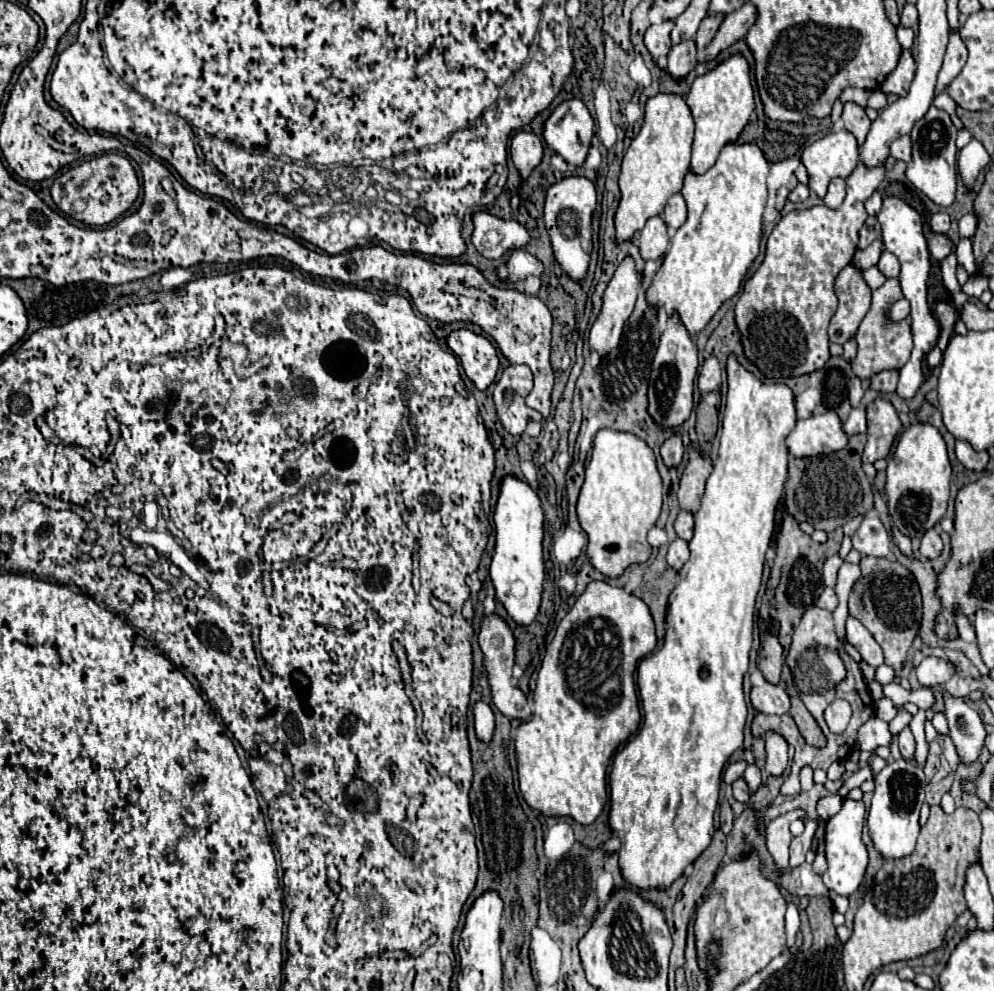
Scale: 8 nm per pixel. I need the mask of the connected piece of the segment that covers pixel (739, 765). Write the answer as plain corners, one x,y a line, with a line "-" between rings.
733,762
733,764
729,764
727,770
725,770
725,776
723,776
725,784
733,784
737,778
741,778
743,772
745,772
745,766
747,766
745,762

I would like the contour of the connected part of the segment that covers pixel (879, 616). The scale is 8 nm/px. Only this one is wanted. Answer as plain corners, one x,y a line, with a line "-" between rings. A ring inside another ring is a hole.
861,556
861,578
855,582
849,596
849,616
857,618
877,640
885,654
885,664
901,672
907,652
921,626
921,594
915,576
895,558
869,558

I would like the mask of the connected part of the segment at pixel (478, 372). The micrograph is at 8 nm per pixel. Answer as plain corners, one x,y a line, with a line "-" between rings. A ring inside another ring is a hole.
461,328
451,332
451,336
447,338
447,346
461,360
467,378
479,390
485,390
487,386
493,384
499,370
499,360
497,360
497,350
485,336

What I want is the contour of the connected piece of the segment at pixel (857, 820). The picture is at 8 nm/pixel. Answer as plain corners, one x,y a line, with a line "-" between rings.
845,798
843,800
843,808
827,820
827,826
825,826
825,856
827,856
827,872
823,874
823,882
825,886
839,894
839,896
849,896
853,894
863,876
865,876
865,868
867,868
867,850
863,846
863,840
861,840
861,830
863,830
863,822
865,822
865,806
863,802
855,802
855,800
849,800

